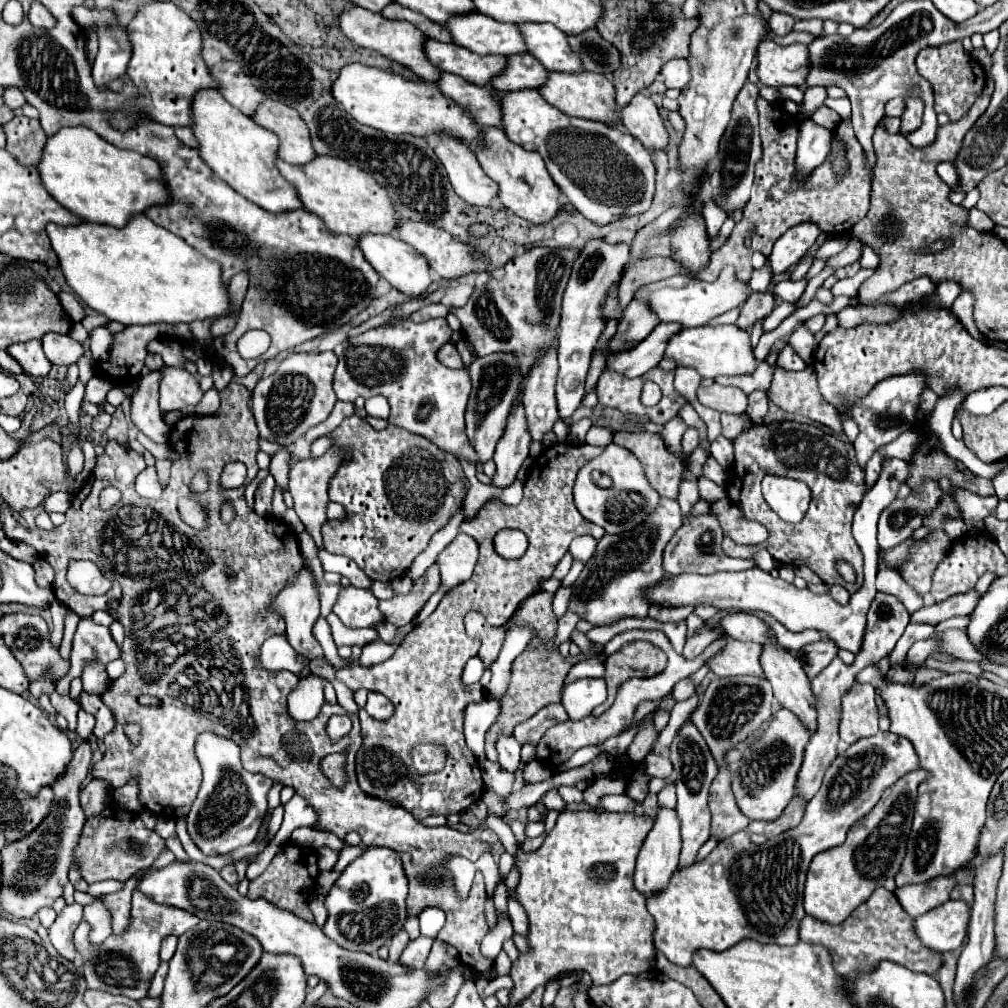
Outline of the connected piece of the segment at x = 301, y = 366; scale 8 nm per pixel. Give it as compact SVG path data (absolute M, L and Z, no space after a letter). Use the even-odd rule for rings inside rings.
M334 351L324 353L296 353L288 355L274 375L260 379L252 395L252 411L260 437L266 441L276 441L280 445L292 445L310 427L322 423L336 405L336 395L332 389L332 379L336 371Z

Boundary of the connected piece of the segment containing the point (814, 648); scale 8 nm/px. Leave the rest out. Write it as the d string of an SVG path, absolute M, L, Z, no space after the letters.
M820 639L816 643L808 643L798 651L798 659L806 671L808 677L814 679L814 675L818 675L828 663L830 659L834 659L838 655L838 645L830 639Z

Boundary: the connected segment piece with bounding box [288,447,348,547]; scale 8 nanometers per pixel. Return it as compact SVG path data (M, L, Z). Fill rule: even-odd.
M330 447L322 457L298 461L290 469L288 487L290 487L290 493L294 497L294 511L298 513L300 521L306 525L308 533L312 535L312 539L320 547L324 547L322 545L322 537L320 537L320 527L326 521L326 507L328 507L328 505L322 505L322 503L328 503L328 481L330 481L330 477L334 477L334 473L338 471L338 465L344 461L344 457L348 457L348 451L338 449L338 447Z

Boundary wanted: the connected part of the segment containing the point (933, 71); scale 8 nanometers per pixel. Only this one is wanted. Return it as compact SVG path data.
M960 41L946 43L946 45L940 45L940 47L926 47L926 49L922 49L918 53L918 57L916 57L916 67L918 67L918 73L932 85L934 111L936 113L946 113L948 117L952 117L952 123L960 121L968 113L968 109L980 97L982 87L986 85L986 79L980 81L976 77L976 73L974 73L976 63L964 51Z

